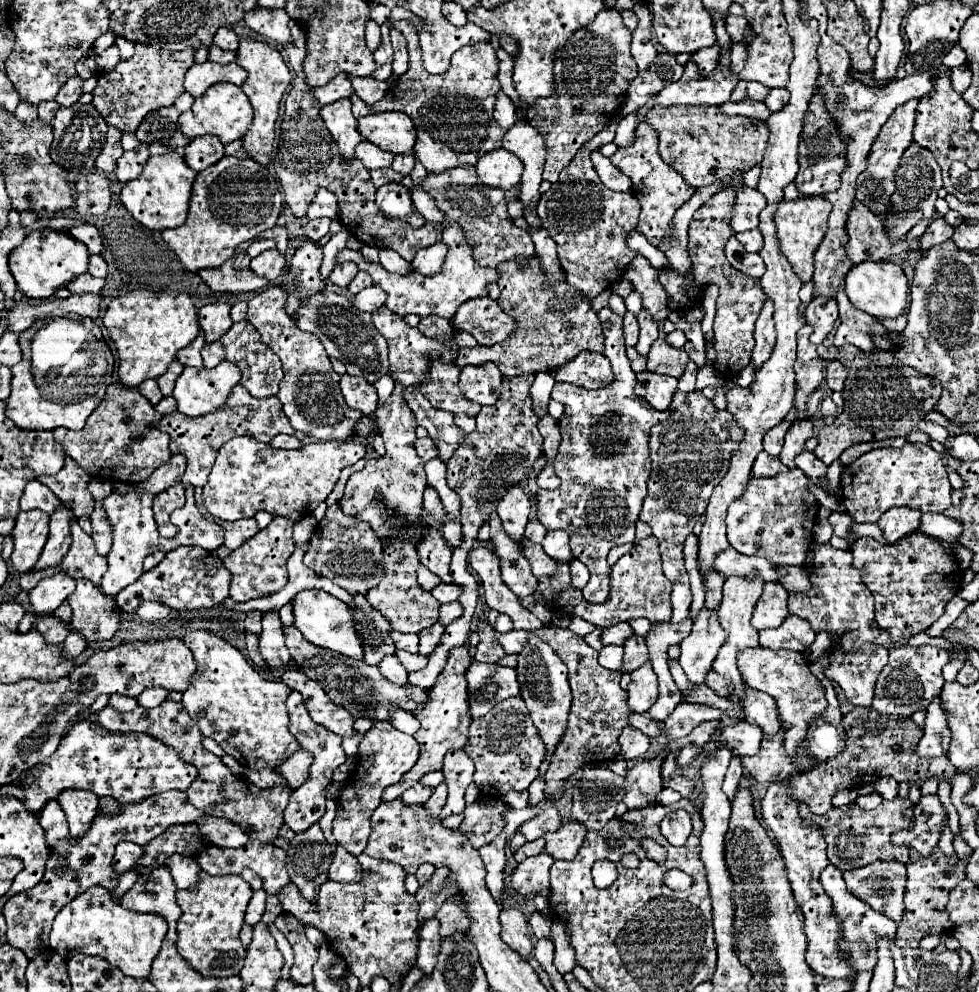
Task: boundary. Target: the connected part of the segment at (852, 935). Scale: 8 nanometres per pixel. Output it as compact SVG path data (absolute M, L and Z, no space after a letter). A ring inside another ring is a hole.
M827 866L821 874L821 884L825 886L825 892L831 894L831 900L833 900L833 910L835 910L835 916L841 920L841 926L843 926L843 942L839 944L839 948L843 948L841 952L851 956L853 960L853 968L857 972L861 970L873 970L875 968L875 962L877 962L877 920L879 922L887 922L883 932L881 934L893 934L895 928L893 928L893 920L883 920L885 914L881 912L875 912L871 906L863 906L863 902L859 898L855 898L853 894L847 892L845 888L845 880L843 880L843 872L835 866ZM891 930L891 932L889 932Z

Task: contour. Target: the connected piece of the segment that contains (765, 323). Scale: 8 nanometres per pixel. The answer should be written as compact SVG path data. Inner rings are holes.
M767 300L755 328L755 348L753 348L753 362L755 370L759 370L771 356L775 346L775 322L773 322L773 304Z

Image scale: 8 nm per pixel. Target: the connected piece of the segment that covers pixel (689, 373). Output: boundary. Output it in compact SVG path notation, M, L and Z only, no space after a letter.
M689 360L685 374L679 378L679 390L693 392L695 390L695 376L697 376L697 364L693 360Z

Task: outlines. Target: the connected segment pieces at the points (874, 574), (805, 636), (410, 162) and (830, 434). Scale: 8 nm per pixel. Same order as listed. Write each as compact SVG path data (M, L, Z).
M913 532L911 538L893 546L881 546L873 538L859 538L851 544L851 554L853 566L859 568L867 590L875 598L875 620L881 628L875 642L887 650L907 646L911 636L925 632L961 588L961 570L955 556L947 554L923 532Z
M787 616L775 630L759 630L759 644L773 650L788 649L805 652L815 640L815 632L799 616Z
M399 154L393 158L393 164L391 164L391 168L401 172L403 176L407 176L413 170L413 166L415 166L415 158L411 154Z
M847 344L839 348L837 360L849 370L843 388L845 408L835 418L831 428L819 430L819 444L815 448L815 456L827 466L837 460L849 446L907 436L911 430L917 430L917 422L923 420L923 416L931 412L939 400L939 380L915 372L913 368L899 366L893 352L863 354L855 346Z

